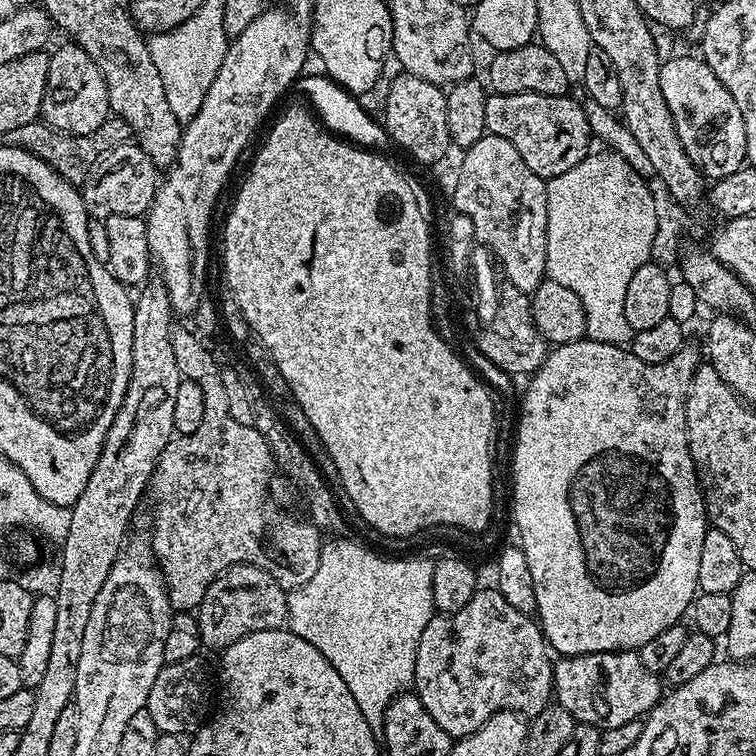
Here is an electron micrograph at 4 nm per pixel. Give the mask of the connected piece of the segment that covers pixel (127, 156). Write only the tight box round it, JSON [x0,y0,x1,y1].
[82,142,158,220]

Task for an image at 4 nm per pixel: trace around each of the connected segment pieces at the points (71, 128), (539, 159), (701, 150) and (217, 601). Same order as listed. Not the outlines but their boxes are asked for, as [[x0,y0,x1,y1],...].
[[40,42,110,134],[486,94,594,182],[660,56,748,182],[195,564,288,650]]

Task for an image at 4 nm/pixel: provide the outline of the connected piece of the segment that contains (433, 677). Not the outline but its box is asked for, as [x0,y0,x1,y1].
[414,587,554,736]

